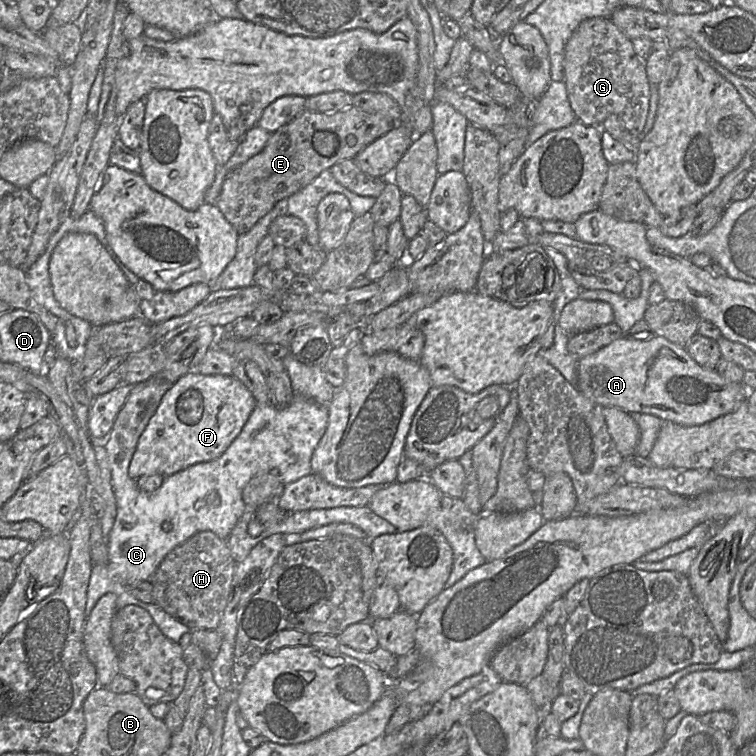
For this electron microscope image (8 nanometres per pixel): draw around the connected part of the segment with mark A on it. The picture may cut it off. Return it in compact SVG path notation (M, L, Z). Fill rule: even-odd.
M624 335L579 359L577 370L577 389L602 407L651 414L682 426L698 426L724 416L745 402L750 392L743 383L728 382L716 370L699 366L686 348L656 335L648 340Z

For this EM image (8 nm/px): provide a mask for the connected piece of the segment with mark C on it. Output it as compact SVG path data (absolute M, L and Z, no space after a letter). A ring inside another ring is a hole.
M150 378L144 382L132 385L133 387L123 407L114 420L111 432L104 440L116 499L117 515L108 536L109 561L107 564L93 564L92 566L87 588L85 617L87 619L97 601L104 594L111 592L117 596L116 611L126 605L136 605L145 609L151 615L161 632L167 638L179 643L181 636L192 630L172 617L157 604L145 603L134 597L126 590L127 583L141 581L150 581L152 583L152 575L164 557L176 546L198 532L212 531L220 538L227 539L245 511L246 504L242 499L242 491L252 477L271 473L286 485L312 473L310 461L328 425L328 405L320 405L296 394L294 394L290 404L284 408L276 408L270 403L256 404L239 435L220 457L193 464L184 470L165 476L162 485L156 491L147 493L138 488L136 480L129 476L128 468L140 435L156 412L164 394L173 384L162 378ZM210 492L217 492L219 494L220 504L218 506L206 503L206 497Z

